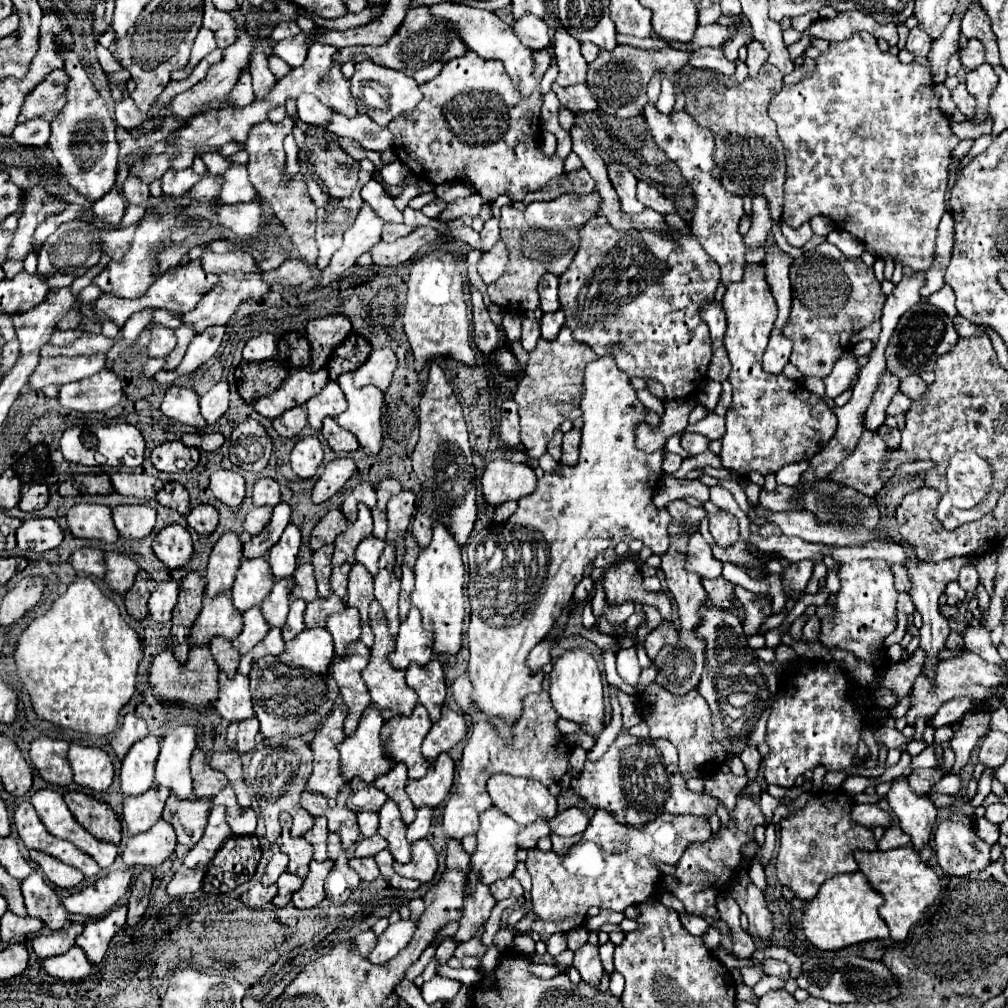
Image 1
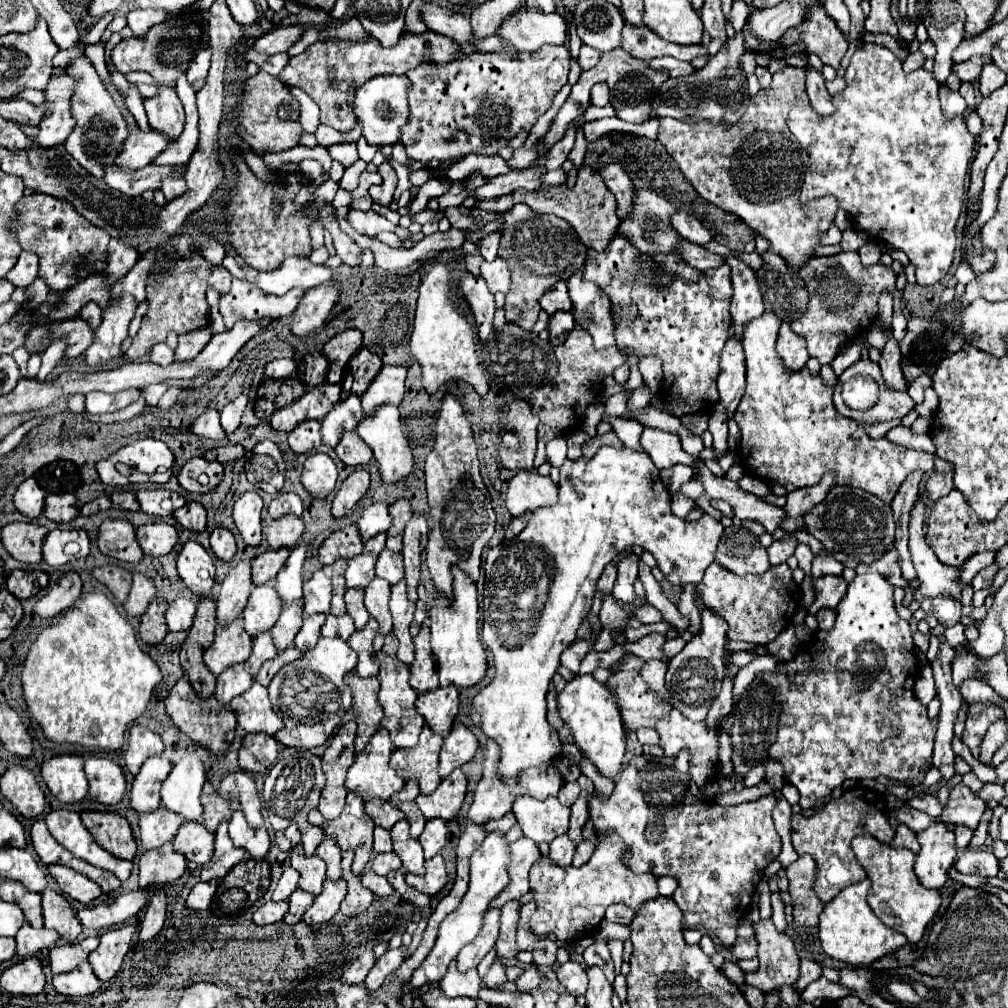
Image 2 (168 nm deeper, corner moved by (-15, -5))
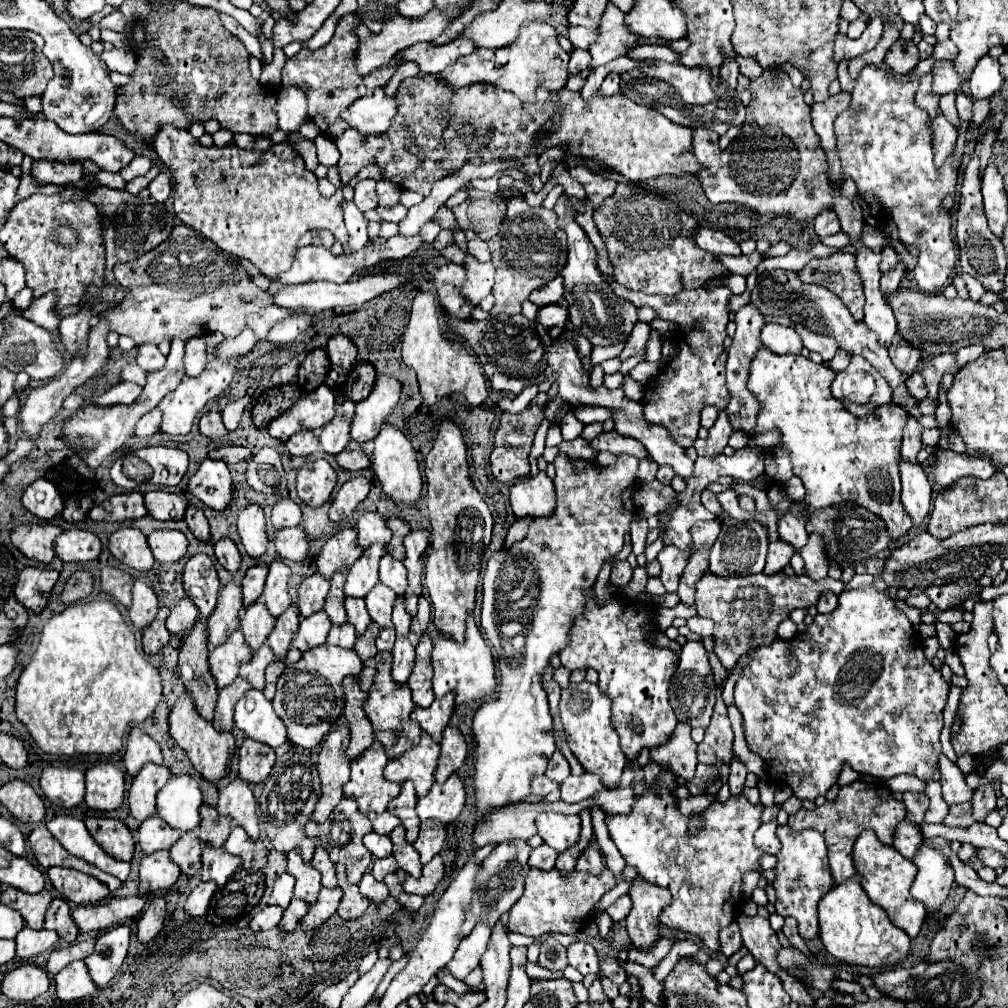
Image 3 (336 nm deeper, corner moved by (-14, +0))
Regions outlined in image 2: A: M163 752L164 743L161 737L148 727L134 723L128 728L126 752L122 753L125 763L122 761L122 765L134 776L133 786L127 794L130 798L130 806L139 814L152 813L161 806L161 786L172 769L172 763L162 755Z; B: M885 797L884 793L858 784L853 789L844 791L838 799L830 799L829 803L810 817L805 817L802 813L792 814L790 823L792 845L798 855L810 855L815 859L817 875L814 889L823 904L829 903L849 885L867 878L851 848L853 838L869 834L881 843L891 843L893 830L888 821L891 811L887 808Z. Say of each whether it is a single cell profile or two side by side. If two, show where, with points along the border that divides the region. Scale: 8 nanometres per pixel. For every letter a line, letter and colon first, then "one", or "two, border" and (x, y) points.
A: two, border (162, 755), (149, 756), (133, 775)
B: one

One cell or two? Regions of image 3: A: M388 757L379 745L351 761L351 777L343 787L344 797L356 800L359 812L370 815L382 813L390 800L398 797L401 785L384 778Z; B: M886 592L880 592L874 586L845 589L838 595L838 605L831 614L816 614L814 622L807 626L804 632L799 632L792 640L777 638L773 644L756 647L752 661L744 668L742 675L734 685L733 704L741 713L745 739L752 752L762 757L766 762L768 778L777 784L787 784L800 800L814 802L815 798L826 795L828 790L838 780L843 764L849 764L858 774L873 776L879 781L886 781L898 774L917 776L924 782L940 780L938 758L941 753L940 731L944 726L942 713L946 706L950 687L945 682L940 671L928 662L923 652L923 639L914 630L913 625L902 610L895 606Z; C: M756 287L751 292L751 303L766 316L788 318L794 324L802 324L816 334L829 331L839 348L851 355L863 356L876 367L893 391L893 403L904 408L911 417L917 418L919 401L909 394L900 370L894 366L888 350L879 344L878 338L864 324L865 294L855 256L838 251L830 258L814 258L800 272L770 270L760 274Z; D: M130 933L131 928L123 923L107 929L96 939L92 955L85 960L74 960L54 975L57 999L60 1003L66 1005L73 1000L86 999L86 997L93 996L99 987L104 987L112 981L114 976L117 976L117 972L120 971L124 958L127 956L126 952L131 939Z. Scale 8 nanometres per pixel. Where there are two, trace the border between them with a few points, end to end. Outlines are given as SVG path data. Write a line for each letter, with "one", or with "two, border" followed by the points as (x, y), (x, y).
A: one
B: one
C: two, border (797, 273), (803, 282), (813, 282), (827, 287), (855, 319), (862, 321)
D: two, border (84, 960), (83, 962), (88, 970), (89, 977), (97, 988)

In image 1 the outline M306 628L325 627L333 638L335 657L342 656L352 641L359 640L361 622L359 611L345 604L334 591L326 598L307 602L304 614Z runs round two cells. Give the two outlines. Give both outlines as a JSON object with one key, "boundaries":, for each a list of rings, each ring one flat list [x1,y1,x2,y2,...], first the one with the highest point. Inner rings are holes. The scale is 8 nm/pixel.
{"boundaries":[[[334,591,326,598,315,598,307,602,304,614,306,628,325,627,326,617,332,613,338,613,346,607,345,601,339,599]],[[346,606,338,613,326,617,325,628,333,638,335,657,342,656,352,641,359,640,361,622,359,611,355,607]]]}

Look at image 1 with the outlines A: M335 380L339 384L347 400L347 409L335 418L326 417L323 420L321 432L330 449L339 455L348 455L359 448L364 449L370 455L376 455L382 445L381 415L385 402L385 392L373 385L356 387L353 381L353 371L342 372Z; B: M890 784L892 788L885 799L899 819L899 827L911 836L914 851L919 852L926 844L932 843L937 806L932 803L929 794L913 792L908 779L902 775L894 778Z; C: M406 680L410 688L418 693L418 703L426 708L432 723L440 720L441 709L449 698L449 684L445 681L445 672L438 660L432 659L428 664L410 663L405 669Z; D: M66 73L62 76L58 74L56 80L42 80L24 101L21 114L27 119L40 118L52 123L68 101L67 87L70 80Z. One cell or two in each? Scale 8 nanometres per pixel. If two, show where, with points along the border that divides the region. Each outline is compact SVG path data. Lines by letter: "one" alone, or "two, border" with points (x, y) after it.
A: two, border (335, 418), (335, 421), (341, 427), (347, 429), (355, 437), (361, 447)
B: one
C: one
D: one

